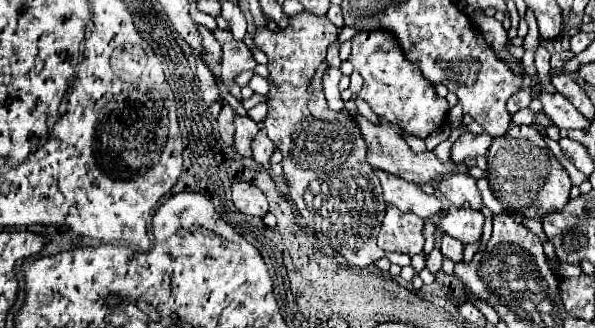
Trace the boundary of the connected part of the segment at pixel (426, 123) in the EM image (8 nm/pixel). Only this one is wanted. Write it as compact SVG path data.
M382 31L356 33L352 37L352 53L348 61L364 79L364 87L360 89L358 97L362 97L380 119L420 139L426 139L434 129L442 127L450 109L446 99L436 95L434 85L430 85L422 73L418 73L418 69L406 61L402 51L398 51L398 43L394 43L390 35L382 35Z

